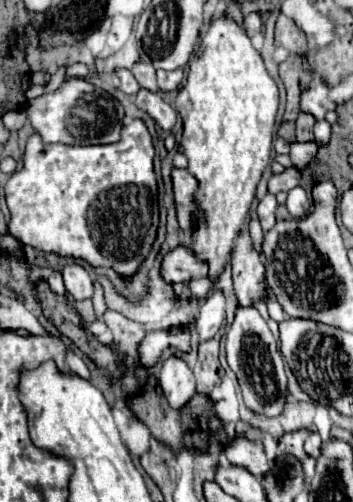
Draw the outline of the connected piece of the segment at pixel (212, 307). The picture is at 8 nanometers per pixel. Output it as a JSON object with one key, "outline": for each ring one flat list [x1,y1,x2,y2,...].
{"outline":[[214,292,208,300,200,304,200,312,196,318,196,332,200,342,210,340,224,322,224,296,222,292]]}

